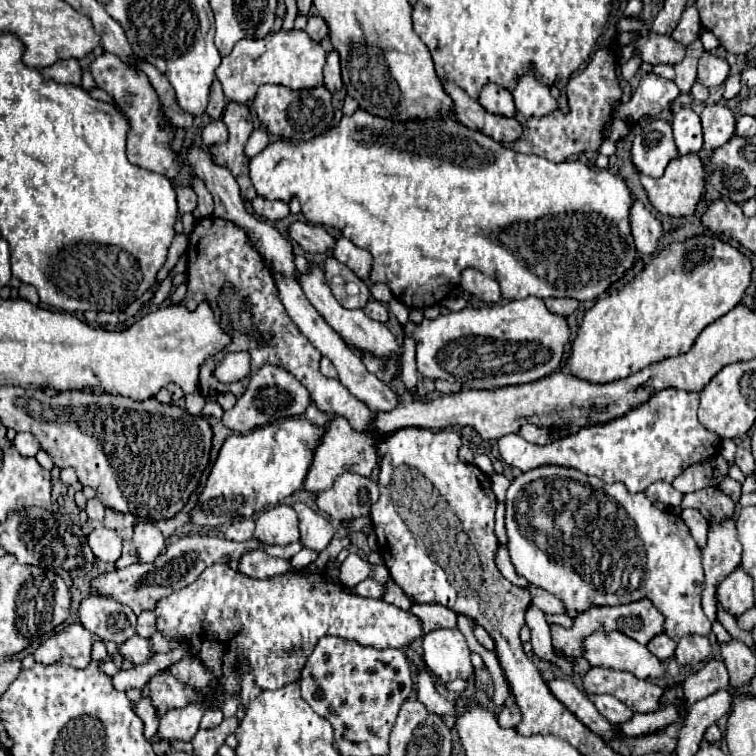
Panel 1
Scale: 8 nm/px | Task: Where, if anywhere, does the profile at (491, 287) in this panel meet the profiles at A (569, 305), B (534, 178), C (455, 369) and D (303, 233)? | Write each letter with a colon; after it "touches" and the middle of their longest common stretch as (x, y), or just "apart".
A: apart
B: touches (483, 273)
C: touches (491, 303)
D: apart

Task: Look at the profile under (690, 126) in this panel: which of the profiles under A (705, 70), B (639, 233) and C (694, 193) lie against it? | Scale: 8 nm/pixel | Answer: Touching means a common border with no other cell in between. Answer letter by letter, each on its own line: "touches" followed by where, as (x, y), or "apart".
A: apart
B: apart
C: touches (688, 153)

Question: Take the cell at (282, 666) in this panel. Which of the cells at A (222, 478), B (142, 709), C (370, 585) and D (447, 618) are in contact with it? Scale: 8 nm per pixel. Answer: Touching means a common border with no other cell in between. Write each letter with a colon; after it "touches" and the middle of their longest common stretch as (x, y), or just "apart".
A: apart
B: touches (151, 705)
C: touches (364, 595)
D: touches (417, 619)

